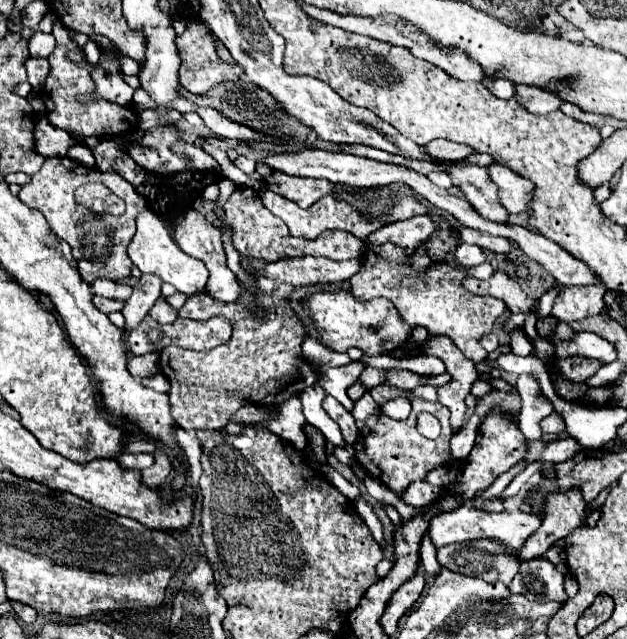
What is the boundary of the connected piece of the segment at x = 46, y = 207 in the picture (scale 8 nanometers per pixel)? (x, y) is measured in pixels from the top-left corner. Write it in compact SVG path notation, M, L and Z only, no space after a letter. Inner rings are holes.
M60 157L60 159L46 159L44 165L40 167L38 173L32 175L30 183L22 185L18 199L22 203L26 203L28 207L34 207L38 211L44 213L44 217L48 219L52 231L64 239L70 247L72 247L72 255L78 261L78 271L80 277L86 283L92 283L96 279L110 279L110 281L122 281L126 277L130 277L130 269L132 269L132 261L126 253L128 243L132 241L132 235L136 233L136 221L134 215L136 211L140 211L140 207L146 207L144 199L134 191L134 187L120 177L116 171L98 171L98 169L90 169L90 167L82 167L76 161L68 159L68 157ZM90 181L98 181L106 187L118 187L118 193L124 193L124 203L126 203L126 211L120 217L112 217L112 215L98 215L88 211L86 207L78 205L74 199L74 191L76 187L90 183Z

